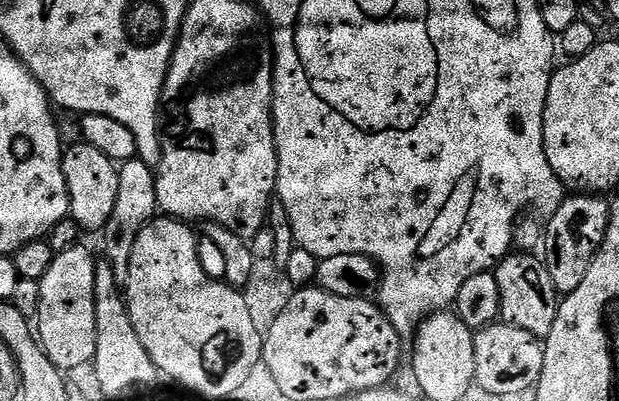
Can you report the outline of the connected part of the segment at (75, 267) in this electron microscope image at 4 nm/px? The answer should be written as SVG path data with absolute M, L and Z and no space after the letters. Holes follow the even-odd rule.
M76 246L56 255L53 266L39 281L41 306L37 317L37 335L45 354L53 366L71 374L74 368L87 368L95 359L97 350L97 306L83 297L83 280L87 276L88 289L94 290L101 279L101 273L91 268L91 252L84 246ZM71 276L75 281L70 284ZM83 320L87 329L83 332ZM39 323L39 324L38 324Z

